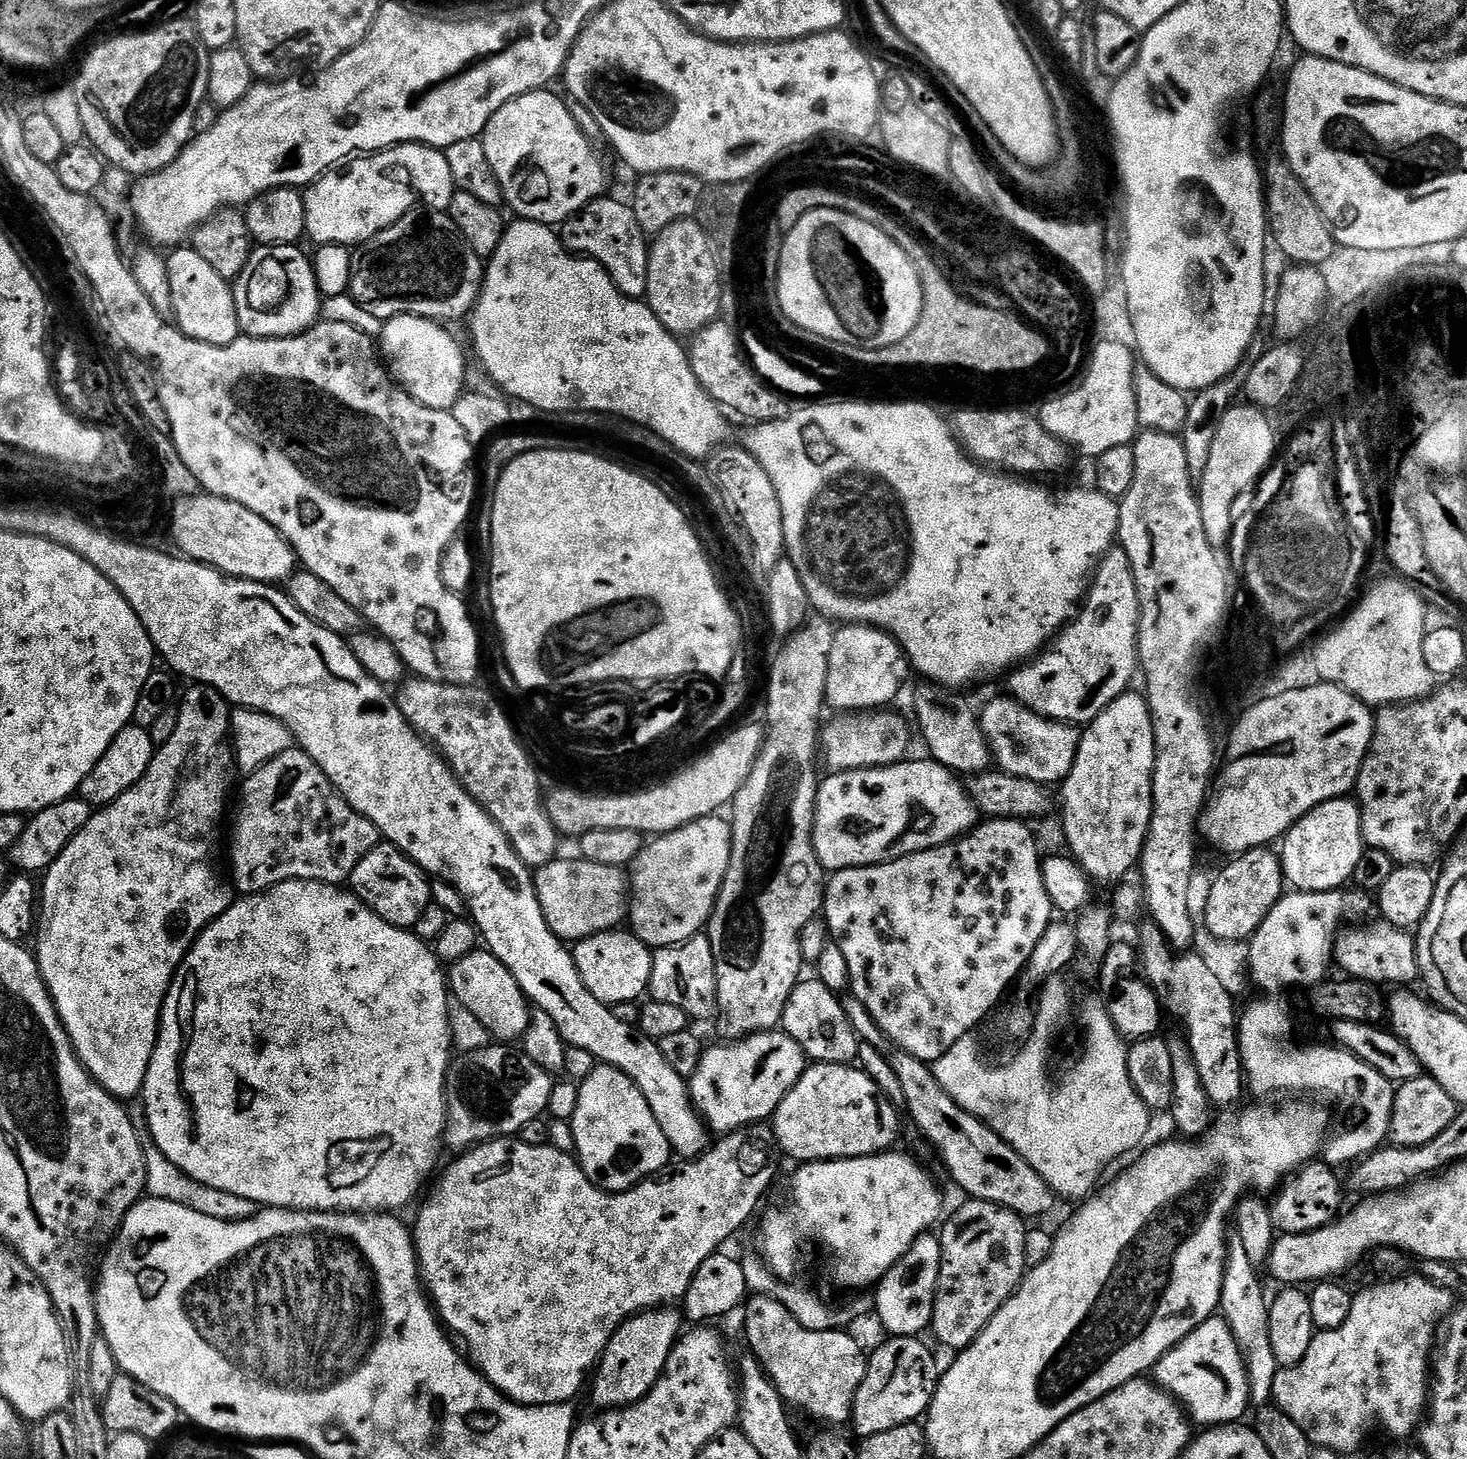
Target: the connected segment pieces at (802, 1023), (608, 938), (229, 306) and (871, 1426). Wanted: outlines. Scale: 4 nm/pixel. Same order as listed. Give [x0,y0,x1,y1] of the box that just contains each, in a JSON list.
[[782,978,862,1065],[575,930,653,1004],[167,247,242,348],[850,1336,942,1438]]

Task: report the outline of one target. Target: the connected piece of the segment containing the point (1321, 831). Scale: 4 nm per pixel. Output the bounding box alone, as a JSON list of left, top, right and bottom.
[1282,800,1366,892]

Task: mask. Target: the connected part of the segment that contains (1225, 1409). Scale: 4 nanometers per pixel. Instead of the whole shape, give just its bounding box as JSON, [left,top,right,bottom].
[1154,1318,1248,1426]

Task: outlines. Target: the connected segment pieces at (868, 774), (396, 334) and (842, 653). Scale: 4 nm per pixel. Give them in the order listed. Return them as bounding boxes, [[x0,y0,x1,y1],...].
[[815,758,978,873],[378,316,464,409],[825,624,910,712]]

